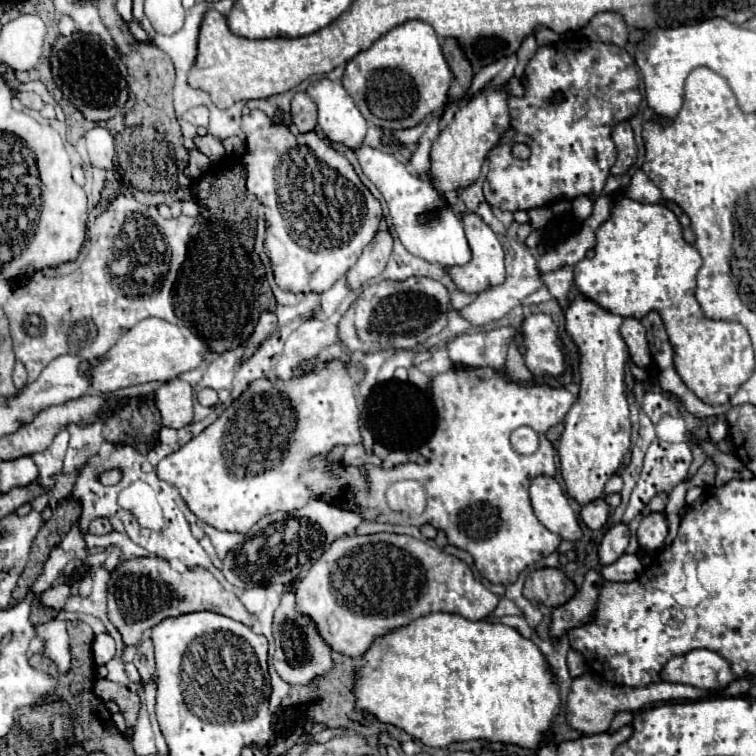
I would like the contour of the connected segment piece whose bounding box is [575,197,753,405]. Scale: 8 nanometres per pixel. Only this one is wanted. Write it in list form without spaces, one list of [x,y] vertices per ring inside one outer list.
[[[623,197],[613,205],[611,219],[597,229],[595,255],[581,259],[575,267],[575,289],[583,291],[587,299],[595,299],[607,311],[641,319],[649,311],[657,311],[669,327],[669,341],[673,345],[673,363],[681,381],[707,405],[723,405],[737,393],[737,389],[751,377],[753,371],[753,349],[749,333],[741,323],[733,321],[715,321],[705,317],[697,299],[695,299],[695,279],[701,269],[701,257],[697,249],[683,241],[681,225],[673,211],[663,205],[639,203]]]

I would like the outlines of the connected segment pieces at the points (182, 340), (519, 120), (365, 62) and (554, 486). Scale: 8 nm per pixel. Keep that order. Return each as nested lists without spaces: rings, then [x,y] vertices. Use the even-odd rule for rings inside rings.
[[[149,317],[137,323],[119,343],[97,363],[87,365],[91,387],[99,393],[111,393],[123,387],[141,385],[147,381],[171,381],[185,371],[199,367],[209,353],[209,345],[187,325],[169,323],[165,319]]]
[[[571,39],[567,43],[557,43],[551,47],[539,47],[525,67],[525,79],[525,97],[509,97],[511,125],[517,129],[517,135],[511,143],[497,145],[487,155],[489,173],[483,183],[487,203],[507,211],[527,211],[533,207],[551,205],[557,197],[573,199],[577,195],[587,195],[591,199],[597,199],[603,191],[609,169],[615,163],[615,145],[611,139],[611,131],[615,123],[629,119],[641,103],[633,57],[613,43]],[[513,143],[529,145],[531,157],[527,161],[517,159],[511,153]]]
[[[407,21],[347,63],[343,87],[367,121],[395,131],[415,127],[427,115],[443,109],[451,79],[453,73],[433,27],[423,21]]]
[[[547,475],[533,477],[529,485],[529,499],[535,517],[549,531],[555,531],[557,535],[569,541],[577,541],[581,537],[581,529],[569,505],[569,499],[563,495],[559,483],[553,477]]]

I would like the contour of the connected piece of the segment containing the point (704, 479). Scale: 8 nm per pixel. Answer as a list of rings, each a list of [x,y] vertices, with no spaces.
[[[707,459],[699,471],[695,473],[695,477],[689,481],[689,485],[713,485],[713,479],[715,479],[715,465],[711,463],[711,459]]]

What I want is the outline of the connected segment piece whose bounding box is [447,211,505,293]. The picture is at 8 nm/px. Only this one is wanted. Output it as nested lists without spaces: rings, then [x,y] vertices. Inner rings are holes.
[[[469,211],[463,213],[461,223],[463,223],[469,247],[471,247],[471,261],[463,267],[459,267],[459,265],[447,267],[447,275],[453,279],[457,289],[463,293],[481,293],[481,291],[501,285],[505,279],[505,265],[503,265],[503,247],[501,247],[497,235],[475,213],[469,213]]]

